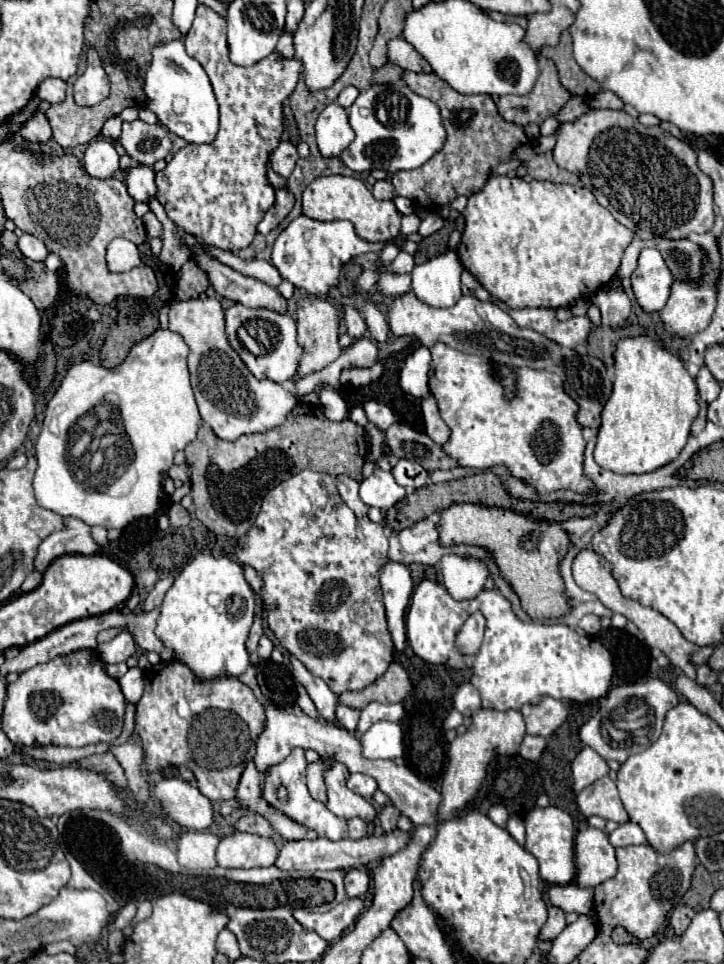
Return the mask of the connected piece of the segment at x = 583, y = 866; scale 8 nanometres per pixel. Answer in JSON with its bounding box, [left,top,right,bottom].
[576,827,618,888]

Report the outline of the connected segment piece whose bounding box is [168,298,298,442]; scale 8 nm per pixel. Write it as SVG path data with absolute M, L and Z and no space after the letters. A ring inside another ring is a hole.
M196 298L196 300L182 300L182 302L174 300L168 312L168 330L180 334L190 348L188 368L192 376L192 388L196 394L198 412L202 422L210 426L218 438L232 442L244 434L264 434L272 428L282 426L286 416L298 404L296 396L288 390L288 386L268 382L268 380L258 380L248 372L244 362L240 362L240 356L228 346L228 340L224 334L224 310L216 298Z

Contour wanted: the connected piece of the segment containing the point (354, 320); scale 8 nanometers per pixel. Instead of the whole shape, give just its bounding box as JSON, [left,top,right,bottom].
[342,306,366,338]

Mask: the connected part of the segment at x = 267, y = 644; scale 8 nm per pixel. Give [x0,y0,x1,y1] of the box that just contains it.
[256,636,274,660]

